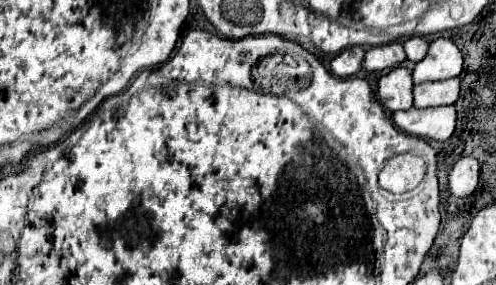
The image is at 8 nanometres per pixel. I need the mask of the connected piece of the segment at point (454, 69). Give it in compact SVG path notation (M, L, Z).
M435 39L429 45L429 51L423 61L419 61L413 69L413 81L443 81L461 75L463 55L455 43L449 39Z

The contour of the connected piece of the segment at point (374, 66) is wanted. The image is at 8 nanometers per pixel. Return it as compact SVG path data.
M387 43L387 45L371 47L365 53L363 69L367 69L367 71L383 71L383 69L397 67L405 59L407 59L407 55L405 55L405 49L403 49L401 43Z

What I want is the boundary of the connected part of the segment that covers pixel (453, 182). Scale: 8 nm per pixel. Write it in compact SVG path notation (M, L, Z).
M461 157L449 171L449 191L455 197L467 197L477 189L479 163L473 157Z

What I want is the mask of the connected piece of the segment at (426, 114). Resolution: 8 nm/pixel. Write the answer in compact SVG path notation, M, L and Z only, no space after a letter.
M411 107L407 111L393 113L395 125L415 137L433 139L433 141L447 141L455 131L455 107L429 107L429 109L417 109Z

